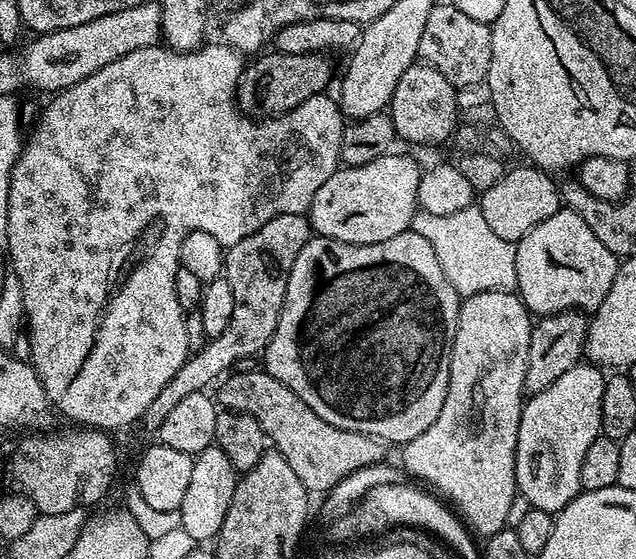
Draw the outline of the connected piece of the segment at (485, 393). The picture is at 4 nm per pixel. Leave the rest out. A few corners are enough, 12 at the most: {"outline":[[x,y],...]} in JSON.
{"outline":[[463,298],[438,419],[402,469],[473,534],[506,527],[533,318]]}

